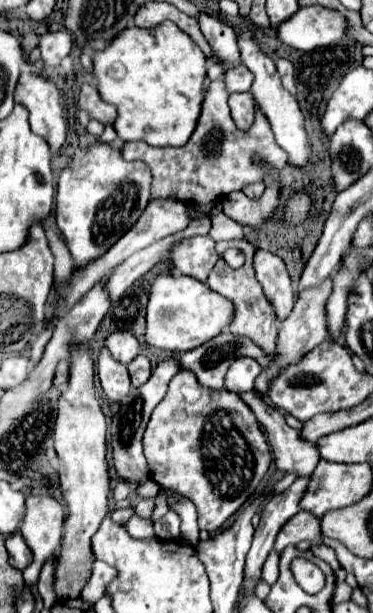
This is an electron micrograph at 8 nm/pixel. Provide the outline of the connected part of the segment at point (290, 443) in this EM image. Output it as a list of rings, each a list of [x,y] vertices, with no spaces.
[[[246,391],[246,393],[238,393],[238,395],[252,409],[252,413],[256,415],[260,427],[266,431],[268,443],[274,449],[276,467],[284,469],[284,473],[298,473],[298,475],[308,473],[310,475],[316,469],[318,461],[320,461],[320,453],[318,453],[316,445],[308,445],[308,441],[300,441],[300,431],[288,427],[286,421],[284,421],[284,415],[276,407],[268,407],[266,401],[264,401],[264,397],[260,397],[256,391]]]

